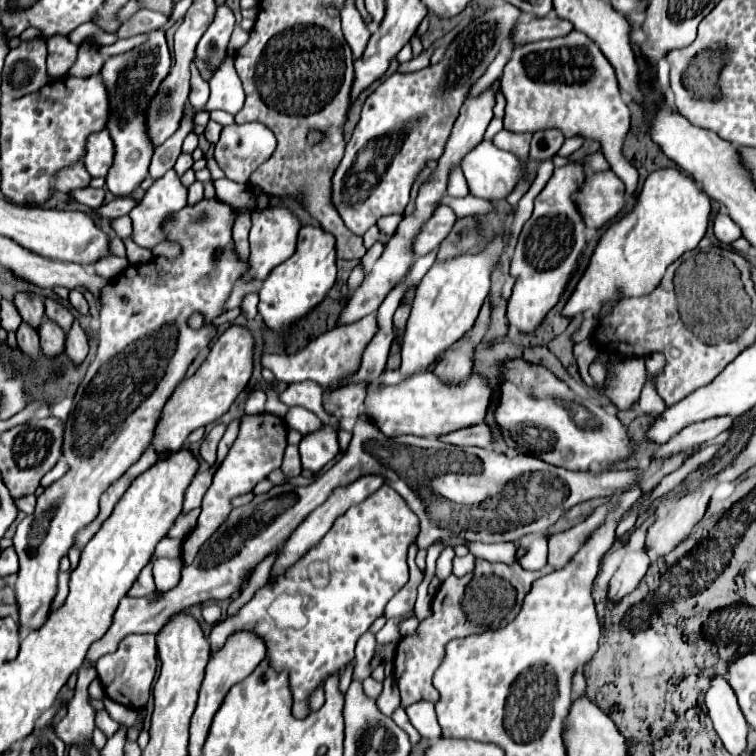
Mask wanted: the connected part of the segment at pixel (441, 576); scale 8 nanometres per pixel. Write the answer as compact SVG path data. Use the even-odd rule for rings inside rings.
M447 547L447 549L439 555L439 559L437 559L437 579L439 579L441 583L451 575L451 559L453 559L453 557L455 557L453 549Z

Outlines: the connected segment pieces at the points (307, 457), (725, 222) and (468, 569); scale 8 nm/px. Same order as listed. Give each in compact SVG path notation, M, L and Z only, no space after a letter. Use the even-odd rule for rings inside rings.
M323 425L321 431L305 435L299 443L301 465L303 469L309 469L313 473L323 469L329 461L333 461L337 453L339 453L339 443L333 425Z
M725 211L715 213L715 217L713 217L713 235L725 245L729 245L731 241L741 237L741 233L737 231L737 225L733 225L731 217Z
M471 553L465 555L465 557L455 557L453 559L453 575L463 577L467 573L473 573L473 569L475 569L475 557Z

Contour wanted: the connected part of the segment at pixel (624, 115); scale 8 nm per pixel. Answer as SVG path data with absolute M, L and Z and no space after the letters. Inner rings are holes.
M573 29L565 37L515 47L501 77L501 91L507 99L505 129L535 133L537 129L557 127L565 137L581 133L585 139L597 139L611 169L625 183L627 197L635 197L639 175L621 155L623 137L631 129L629 107L621 99L611 63L585 33Z

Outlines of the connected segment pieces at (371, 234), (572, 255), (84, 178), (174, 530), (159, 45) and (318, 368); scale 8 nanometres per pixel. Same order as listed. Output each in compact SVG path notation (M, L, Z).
M373 225L373 227L369 227L367 233L363 235L363 241L365 241L365 247L369 249L373 243L383 243L383 245L387 245L393 237L395 237L395 235L385 235L385 233L379 231L377 225Z
M579 165L555 167L549 183L535 197L531 219L519 233L511 259L511 277L515 277L515 287L507 305L507 321L519 331L533 331L543 321L547 311L559 301L559 295L563 293L565 283L585 247L585 223L571 199L581 187L581 181L585 181L585 171Z
M79 163L75 165L69 165L61 171L55 173L55 179L53 179L53 185L57 191L61 193L69 193L71 189L77 189L77 187L87 187L91 181L89 173L85 173L85 167Z
M199 507L193 509L193 511L189 511L187 515L179 515L179 517L175 519L173 527L169 529L167 537L179 537L179 539L183 539L185 533L189 533L189 529L193 529L197 517L199 517Z
M163 29L153 31L147 37L147 41L137 45L135 49L109 57L101 67L101 79L109 93L109 119L105 123L105 129L109 131L111 141L115 145L113 165L105 181L107 181L107 189L117 197L131 195L131 191L137 185L141 185L141 181L147 177L155 147L147 135L145 109L155 97L161 81L169 75L169 69L171 69L171 55Z
M367 315L351 325L339 325L323 335L319 335L315 341L311 341L303 351L297 351L293 355L279 353L279 355L263 355L261 365L265 369L271 369L275 379L279 383L285 381L317 381L321 387L327 387L339 379L349 377L351 373L357 371L361 363L361 355L371 341L371 337L377 333L377 321L375 315Z

